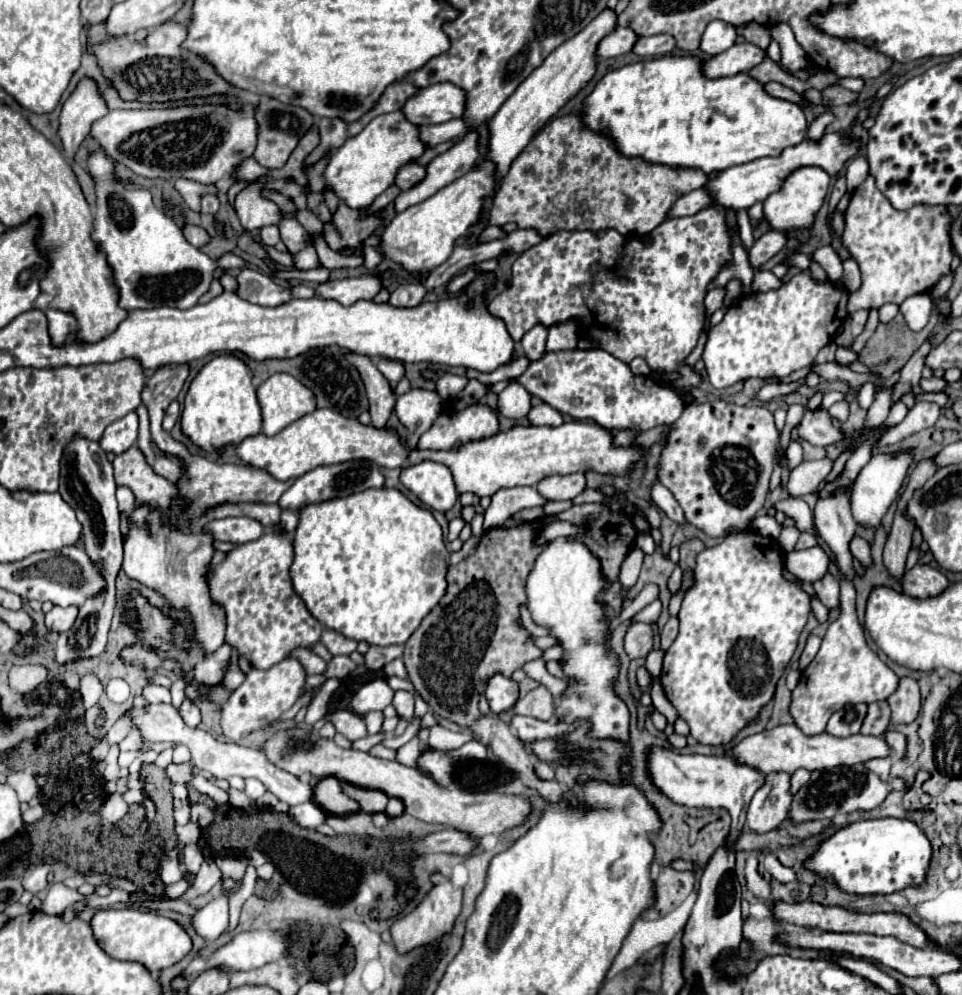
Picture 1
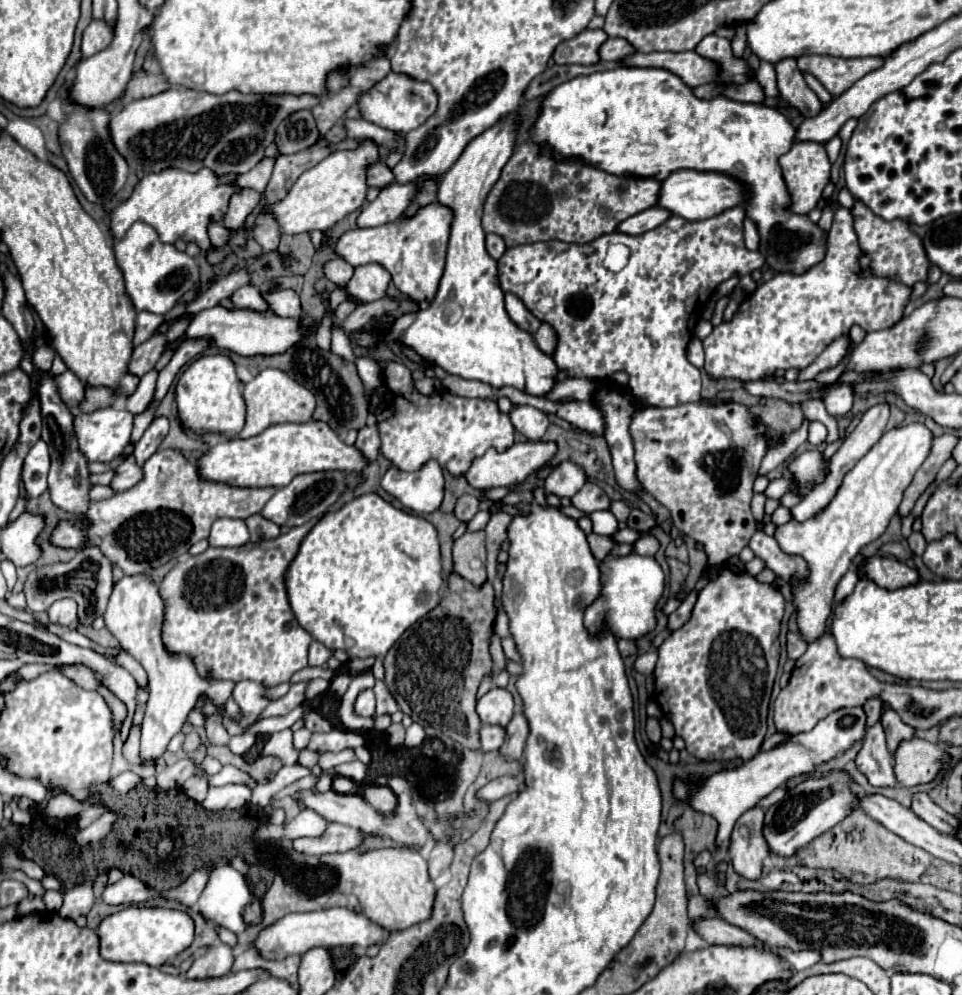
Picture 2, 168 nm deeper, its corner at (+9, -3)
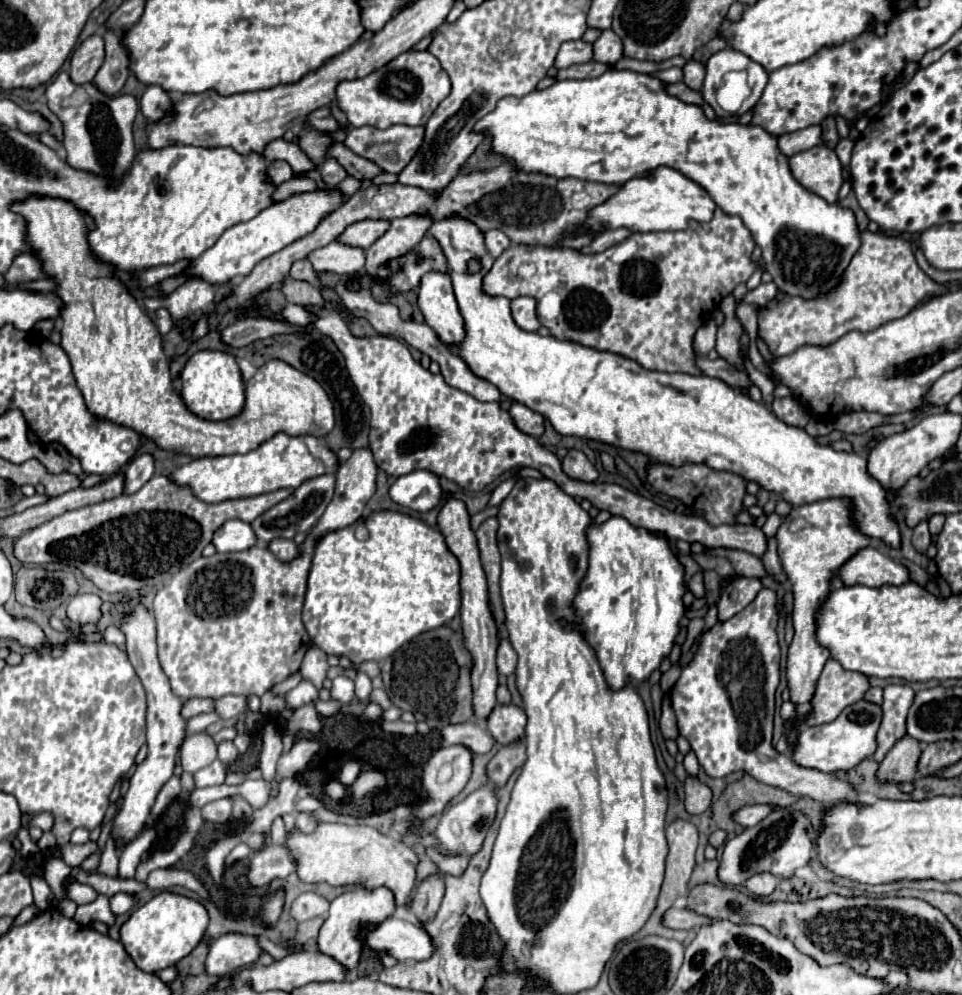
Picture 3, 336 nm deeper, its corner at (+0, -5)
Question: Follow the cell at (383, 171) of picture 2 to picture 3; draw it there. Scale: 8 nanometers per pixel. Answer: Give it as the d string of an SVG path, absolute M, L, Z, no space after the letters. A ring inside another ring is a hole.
M341 143L333 145L329 151L329 157L337 157L339 163L347 169L347 173L355 179L373 179L375 175L383 173L383 169L379 169L379 165L371 165L371 161L367 161L365 157L359 157L355 153L351 153L347 147L343 147Z

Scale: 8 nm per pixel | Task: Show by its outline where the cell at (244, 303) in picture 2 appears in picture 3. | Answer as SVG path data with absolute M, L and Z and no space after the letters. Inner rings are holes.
M291 303L283 307L281 315L283 315L289 323L295 323L295 325L309 325L309 323L315 319L315 317L309 315L303 307L299 307L299 305L291 305Z

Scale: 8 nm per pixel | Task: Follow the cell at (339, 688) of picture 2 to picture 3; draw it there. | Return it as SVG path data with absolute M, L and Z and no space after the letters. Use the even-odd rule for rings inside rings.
M373 511L359 523L327 533L315 547L307 579L303 625L313 645L327 655L345 655L355 665L361 665L365 661L385 661L415 635L449 623L459 605L459 563L449 553L441 531L399 511Z

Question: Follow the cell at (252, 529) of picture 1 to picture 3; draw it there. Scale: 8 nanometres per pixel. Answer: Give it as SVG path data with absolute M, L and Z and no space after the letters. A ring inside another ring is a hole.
M231 519L223 523L213 537L213 545L219 553L231 553L231 551L245 551L253 545L257 545L255 531L251 529L251 523Z

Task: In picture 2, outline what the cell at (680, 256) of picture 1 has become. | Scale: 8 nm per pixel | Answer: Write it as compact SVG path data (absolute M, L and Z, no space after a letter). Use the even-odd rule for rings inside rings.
M738 205L694 223L670 217L656 229L634 237L610 233L586 245L544 241L508 247L498 259L498 283L504 293L518 295L532 313L536 313L536 303L544 295L554 297L554 309L550 313L536 313L536 317L554 327L558 335L554 359L568 377L598 381L608 379L616 371L624 371L630 377L628 387L640 403L652 407L676 407L700 401L700 369L686 359L686 345L694 337L702 307L722 281L734 275L750 275L764 265L760 251L748 251L744 245L744 217L742 207ZM610 243L624 243L632 249L628 265L618 273L612 273L602 265Z

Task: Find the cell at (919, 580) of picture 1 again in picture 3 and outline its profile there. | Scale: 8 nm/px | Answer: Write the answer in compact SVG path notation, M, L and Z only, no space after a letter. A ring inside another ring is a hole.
M875 547L861 549L839 571L845 585L903 585L909 583L909 569L903 563L893 561L889 555Z

